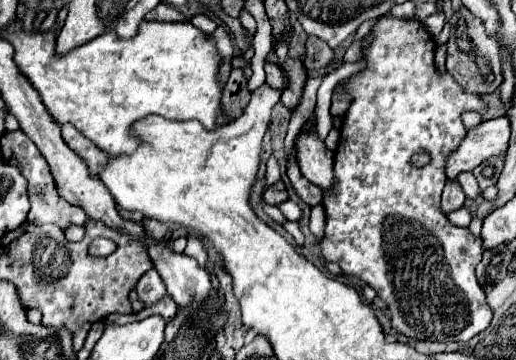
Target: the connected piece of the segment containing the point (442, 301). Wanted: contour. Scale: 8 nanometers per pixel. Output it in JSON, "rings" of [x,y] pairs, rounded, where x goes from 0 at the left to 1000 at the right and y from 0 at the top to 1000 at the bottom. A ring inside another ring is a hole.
{"rings":[[[740,47],[729,75],[717,86],[713,97],[713,125],[705,142],[702,169],[709,169],[709,192],[686,214],[678,214],[674,253],[686,269],[678,303],[667,319],[663,336],[663,358],[659,358],[659,397],[651,414],[651,453],[647,453],[647,486],[651,486],[651,514],[643,531],[636,531],[628,547],[628,575],[632,575],[632,647],[628,647],[628,675],[620,669],[620,686],[628,697],[628,719],[655,731],[659,747],[671,764],[686,764],[702,781],[709,781],[713,792],[721,792],[733,814],[733,825],[752,847],[756,875],[760,875],[760,908],[767,919],[775,919],[787,936],[802,936],[802,942],[829,942],[829,947],[911,947],[915,936],[922,936],[926,925],[934,925],[950,892],[953,892],[953,858],[942,842],[942,819],[934,808],[934,797],[922,781],[919,747],[934,719],[934,669],[930,658],[915,653],[907,636],[891,636],[884,625],[876,625],[864,597],[853,581],[853,536],[860,525],[864,508],[864,486],[860,486],[860,453],[864,436],[872,431],[872,419],[880,419],[888,408],[888,397],[895,397],[899,375],[903,375],[903,353],[891,331],[895,308],[926,308],[938,314],[934,297],[934,275],[895,253],[895,242],[876,219],[872,203],[849,203],[841,186],[841,108],[837,97],[826,86],[826,75],[810,58],[810,53],[767,53],[767,47]],[[822,419],[826,431],[833,431],[833,453],[829,458],[798,458],[798,436],[806,425]]]}

